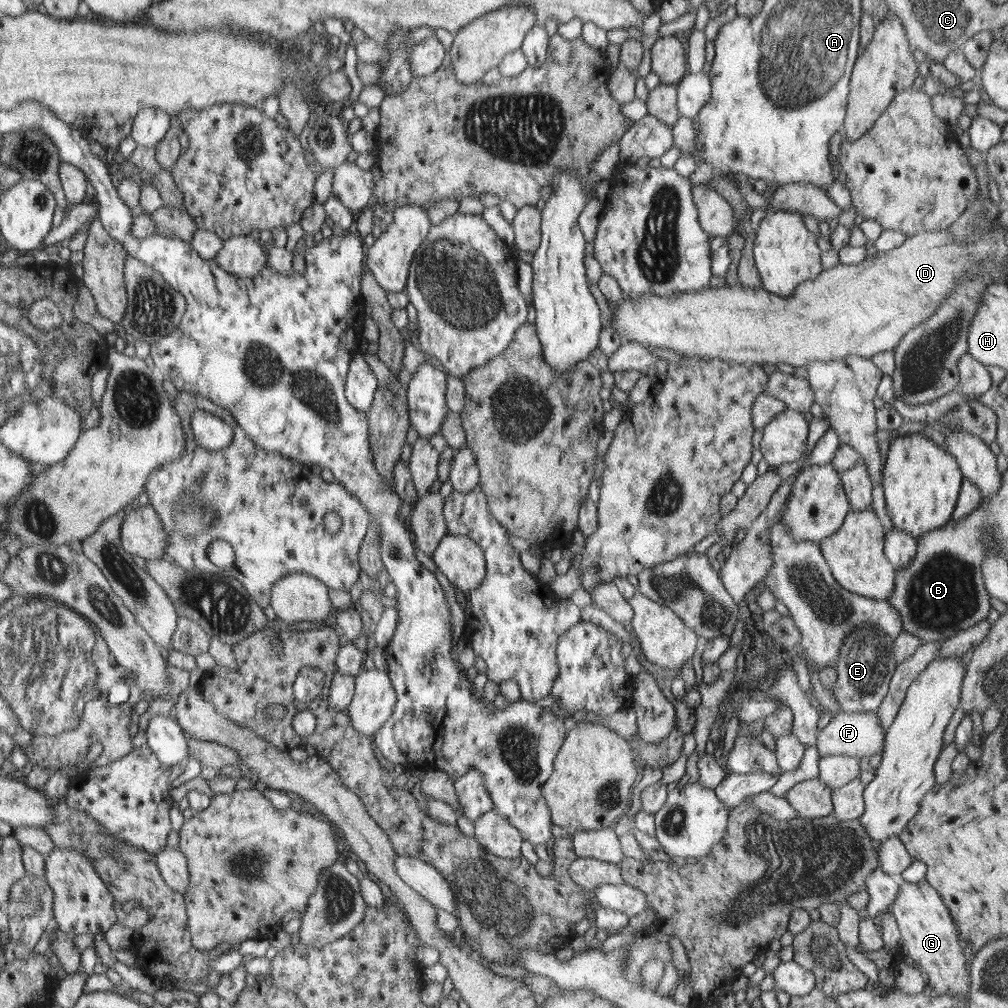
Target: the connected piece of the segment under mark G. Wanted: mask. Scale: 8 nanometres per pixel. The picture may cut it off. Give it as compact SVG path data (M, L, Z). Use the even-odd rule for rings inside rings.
M899 881L898 886L899 890L889 911L905 947L904 953L925 974L928 990L939 996L955 996L961 1000L968 998L965 977L967 965L964 965L962 945L941 898L926 881L917 884Z

